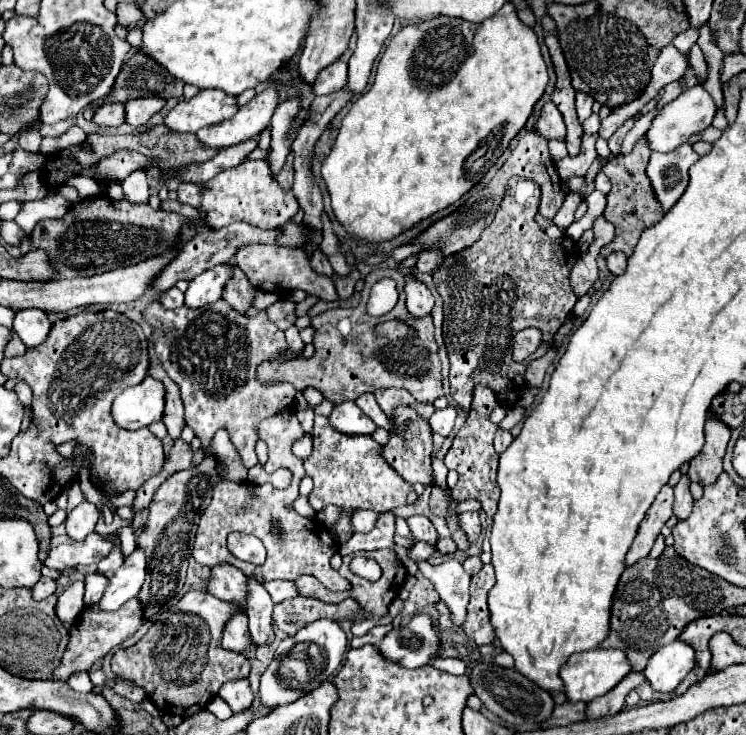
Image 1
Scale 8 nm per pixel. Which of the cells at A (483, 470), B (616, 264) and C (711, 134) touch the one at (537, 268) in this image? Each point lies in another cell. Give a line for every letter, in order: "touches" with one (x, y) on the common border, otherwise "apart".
A: touches (474, 390)
B: apart
C: apart

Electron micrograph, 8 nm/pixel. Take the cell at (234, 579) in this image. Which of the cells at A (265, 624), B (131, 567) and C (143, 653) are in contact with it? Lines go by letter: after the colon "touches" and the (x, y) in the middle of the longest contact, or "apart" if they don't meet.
A: touches (245, 592)
B: apart
C: touches (224, 600)

